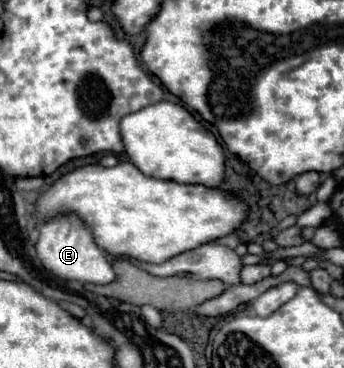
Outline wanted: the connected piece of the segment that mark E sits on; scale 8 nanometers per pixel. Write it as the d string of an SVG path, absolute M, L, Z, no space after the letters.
M60 213L40 225L40 237L36 243L36 253L44 267L60 277L74 279L80 283L108 283L116 279L116 273L106 257L106 253L96 245L90 229L76 213Z

